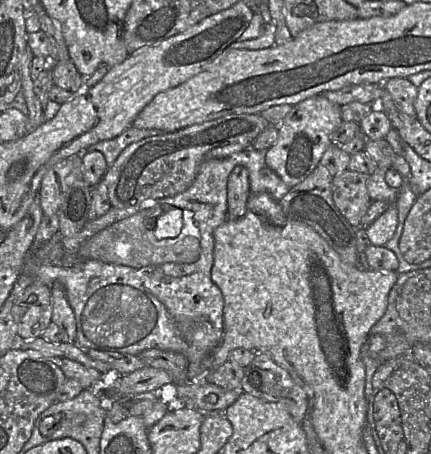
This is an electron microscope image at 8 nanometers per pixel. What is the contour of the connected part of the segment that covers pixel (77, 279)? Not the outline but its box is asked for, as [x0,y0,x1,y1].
[22,147,289,380]

